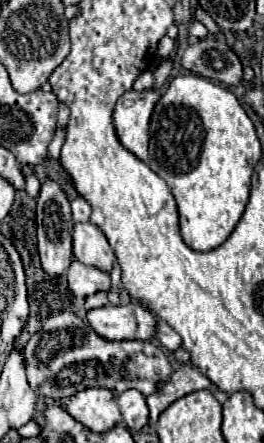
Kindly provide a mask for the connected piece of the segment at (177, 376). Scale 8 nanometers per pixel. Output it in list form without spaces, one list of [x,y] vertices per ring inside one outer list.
[[[181,365],[177,371],[173,371],[171,381],[163,385],[157,393],[147,395],[147,407],[149,407],[149,423],[155,425],[157,417],[177,399],[199,391],[199,389],[213,389],[213,383],[203,377],[193,365]]]

